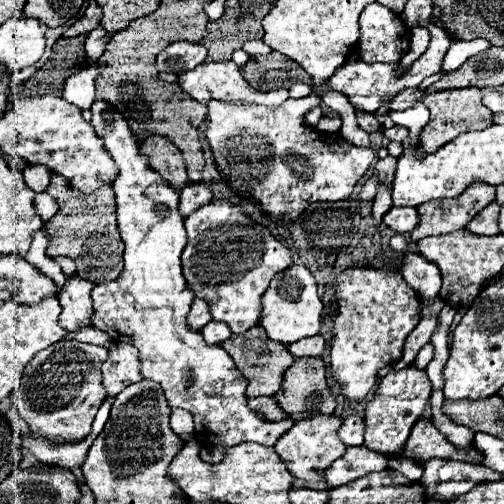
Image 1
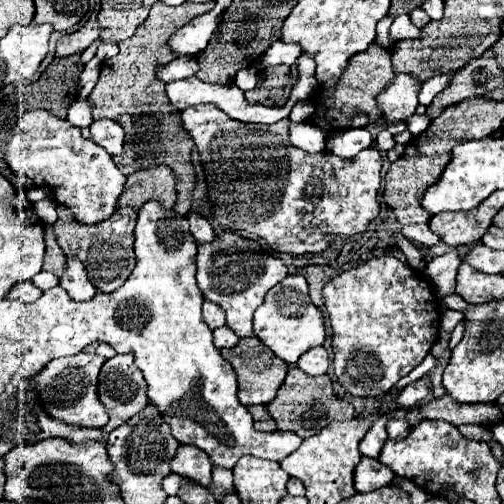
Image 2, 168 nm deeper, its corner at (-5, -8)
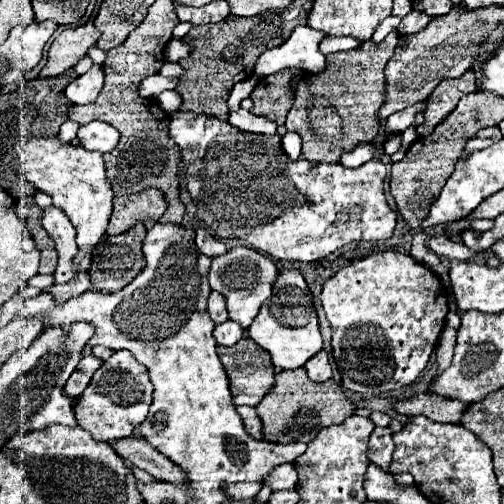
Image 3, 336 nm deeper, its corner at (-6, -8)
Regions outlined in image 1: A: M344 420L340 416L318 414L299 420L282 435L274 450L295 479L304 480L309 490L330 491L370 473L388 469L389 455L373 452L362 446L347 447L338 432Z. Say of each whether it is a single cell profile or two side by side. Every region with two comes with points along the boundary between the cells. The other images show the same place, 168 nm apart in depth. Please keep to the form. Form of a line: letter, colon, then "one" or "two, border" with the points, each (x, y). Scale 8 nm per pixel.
A: two, border (347, 447), (324, 472), (325, 480), (332, 487)

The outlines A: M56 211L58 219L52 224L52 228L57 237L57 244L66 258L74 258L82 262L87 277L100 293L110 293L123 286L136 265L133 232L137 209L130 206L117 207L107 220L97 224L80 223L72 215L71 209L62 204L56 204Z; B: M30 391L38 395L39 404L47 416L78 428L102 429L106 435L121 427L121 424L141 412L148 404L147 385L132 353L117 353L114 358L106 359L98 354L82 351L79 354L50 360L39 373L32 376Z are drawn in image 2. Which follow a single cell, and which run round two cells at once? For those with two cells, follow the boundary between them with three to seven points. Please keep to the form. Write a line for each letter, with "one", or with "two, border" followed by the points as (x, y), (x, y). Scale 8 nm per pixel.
A: one
B: two, border (106, 359), (97, 376), (98, 398), (108, 416), (108, 421), (102, 428)

